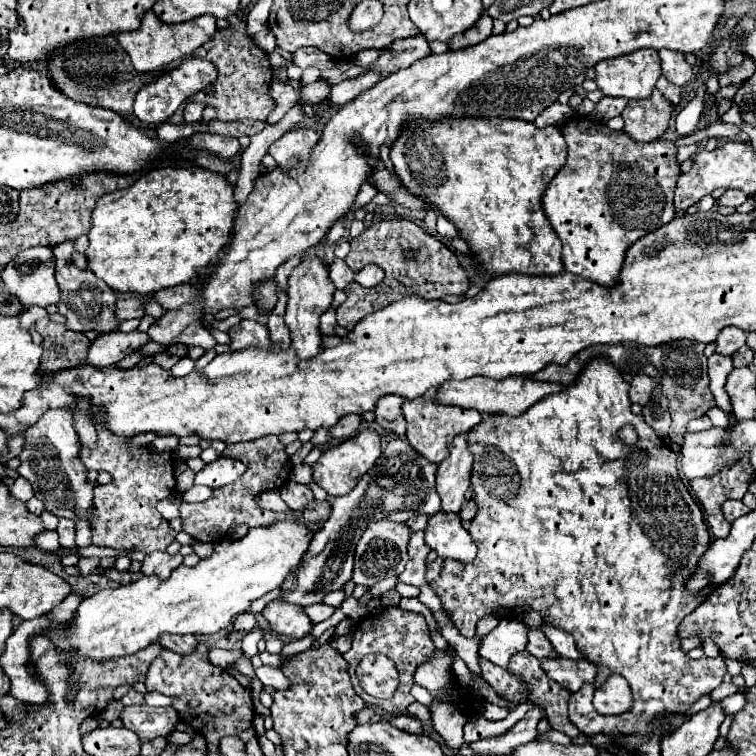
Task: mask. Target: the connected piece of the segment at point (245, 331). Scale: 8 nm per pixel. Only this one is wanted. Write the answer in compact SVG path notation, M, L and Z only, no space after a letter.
M242 321L240 325L230 329L230 349L268 349L270 347L270 337L266 325L260 325L256 321Z

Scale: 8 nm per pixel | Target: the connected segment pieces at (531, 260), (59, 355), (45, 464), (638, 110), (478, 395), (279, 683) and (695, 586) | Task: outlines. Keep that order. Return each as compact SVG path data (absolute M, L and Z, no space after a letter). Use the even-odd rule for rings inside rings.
M444 119L438 123L410 123L390 149L390 159L398 179L414 195L430 199L434 211L444 215L458 229L470 247L470 257L478 273L522 273L558 275L564 271L560 239L542 209L542 195L554 175L562 169L568 149L558 127L538 129L534 123L518 119Z
M50 319L36 321L36 331L44 337L42 347L46 357L56 357L56 363L42 363L40 371L60 371L80 365L86 359L90 341L84 333L70 331L66 325L52 323Z
M50 409L34 427L24 431L24 447L20 451L20 467L18 475L28 479L34 495L44 503L48 511L58 517L84 517L90 521L90 507L92 507L92 485L86 483L86 467L78 459L80 441L72 427L72 411Z
M654 89L648 99L628 103L626 111L622 113L624 133L632 141L656 141L668 129L672 111L674 107L670 101L658 89Z
M506 377L500 381L494 379L466 379L466 381L456 381L452 379L450 383L444 383L442 387L436 389L434 399L446 405L460 405L464 409L476 409L480 413L508 413L508 415L520 415L528 407L532 407L536 401L544 399L546 395L562 391L562 385L558 383L542 383L536 379L518 379L518 377Z
M260 665L256 669L256 677L262 681L264 687L272 687L276 691L286 691L290 681L284 677L280 667L270 667L270 665Z
M697 573L693 575L686 584L686 590L693 593L706 587L709 583L708 576L705 573Z

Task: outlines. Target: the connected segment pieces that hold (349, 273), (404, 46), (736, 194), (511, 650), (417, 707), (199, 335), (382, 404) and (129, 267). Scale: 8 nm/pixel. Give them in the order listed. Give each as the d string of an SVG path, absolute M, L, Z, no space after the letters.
M336 257L330 265L330 279L336 285L336 289L346 289L346 285L354 281L354 271L344 263L344 259Z
M414 35L414 37L404 37L404 39L394 39L390 43L390 47L382 49L380 57L368 65L368 67L360 67L360 65L350 65L342 75L346 77L358 77L366 71L378 71L382 77L398 71L398 69L406 69L410 67L414 61L424 59L426 55L430 55L430 47L428 41L422 35Z
M726 191L720 199L718 199L718 205L730 205L730 207L740 207L744 201L748 199L746 193L742 191Z
M501 619L500 623L482 639L480 657L492 661L498 667L506 667L510 657L518 651L526 651L528 631L531 628L518 619Z
M412 703L410 707L408 707L408 715L414 715L418 721L422 721L422 723L426 723L426 721L430 721L430 711L428 711L428 707L424 707L422 703Z
M194 301L154 321L154 325L148 329L148 337L150 341L156 341L160 345L186 343L186 345L200 345L206 351L210 351L216 347L216 339L208 333L206 327L200 325L200 317L202 317L202 305Z
M384 395L376 403L376 409L374 409L376 423L386 431L392 431L396 435L404 435L406 433L406 419L400 411L402 403L404 403L404 399L398 395Z
M160 167L142 175L132 187L114 191L98 199L92 213L92 229L88 233L90 245L86 249L88 269L110 285L114 291L132 291L150 295L154 291L188 283L210 265L218 251L228 243L234 217L238 213L234 199L234 185L226 175L218 175L204 167Z

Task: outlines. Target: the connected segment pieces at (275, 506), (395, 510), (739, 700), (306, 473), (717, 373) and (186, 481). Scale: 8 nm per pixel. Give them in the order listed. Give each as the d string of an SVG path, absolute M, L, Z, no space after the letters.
M278 489L262 491L262 493L256 497L256 503L258 503L262 509L268 509L268 511L288 511L288 507L286 507L286 503L282 501Z
M390 441L376 465L360 479L358 487L332 501L330 519L310 541L310 551L306 551L302 557L302 567L294 567L294 571L286 577L286 583L282 583L280 599L306 607L320 603L328 593L342 589L352 579L354 549L366 527L366 521L386 517L390 521L404 523L418 513L434 515L440 509L434 489L434 475L436 465L428 463L406 441Z
M738 691L738 693L734 693L734 695L730 695L730 697L726 697L726 699L720 701L722 711L724 711L724 715L728 715L728 717L734 717L738 711L742 711L744 703L746 703L744 691Z
M298 465L298 467L294 467L292 469L292 477L290 477L292 481L298 481L298 483L314 483L314 479L312 479L312 469L308 467L308 465Z
M714 353L708 357L708 377L710 377L710 391L716 399L716 405L720 409L724 409L726 413L732 413L732 405L730 405L730 397L724 391L724 383L726 383L726 375L732 371L732 359L720 353Z
M186 469L182 475L178 475L176 491L178 491L180 495L184 495L184 491L188 491L190 485L194 485L194 471L192 471L192 469Z

